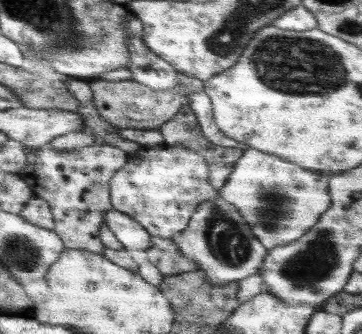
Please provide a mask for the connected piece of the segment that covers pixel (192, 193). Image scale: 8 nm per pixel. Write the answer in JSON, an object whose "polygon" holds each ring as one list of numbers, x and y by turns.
{"polygon":[[162,143,154,147,142,147,140,150,128,152,126,164,112,175,109,184,112,209,129,214,151,237,171,239,187,228,192,214,198,210,202,202,212,202,214,198,218,198,219,191,208,181,208,169,207,159,204,156,180,146]]}

